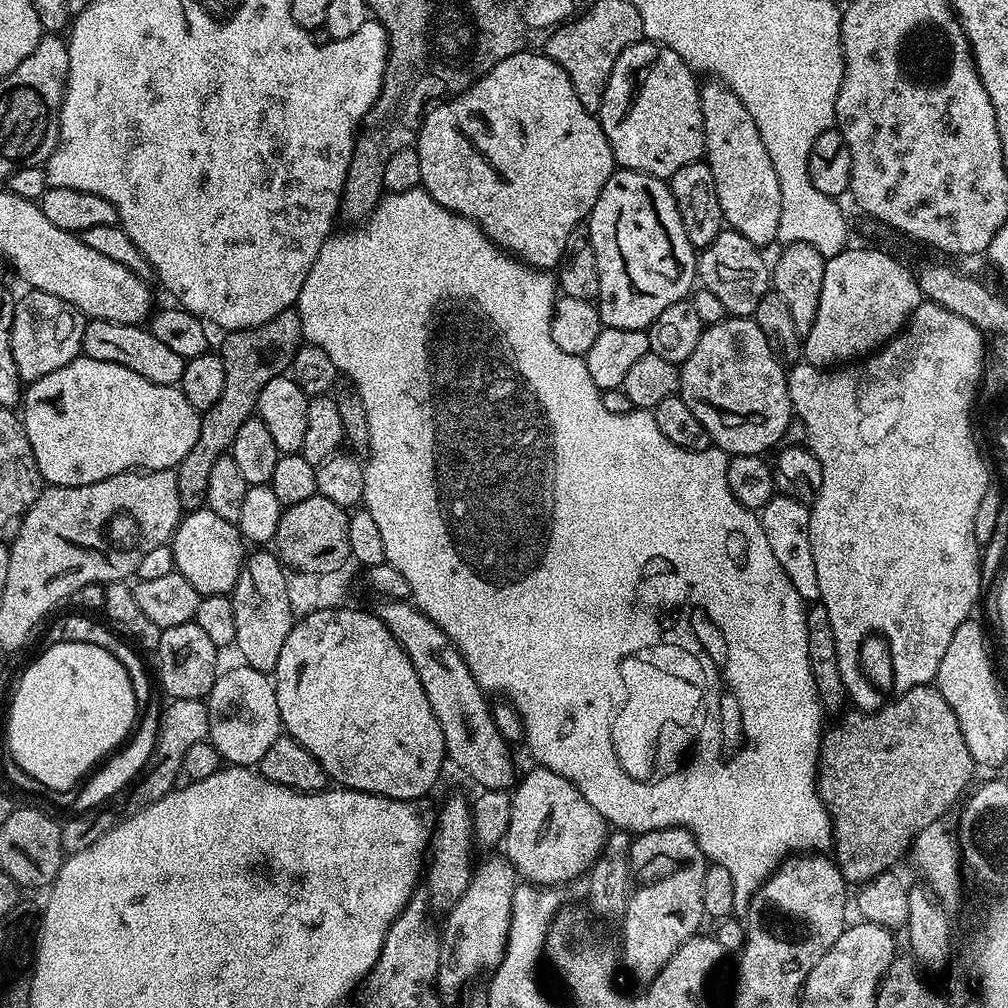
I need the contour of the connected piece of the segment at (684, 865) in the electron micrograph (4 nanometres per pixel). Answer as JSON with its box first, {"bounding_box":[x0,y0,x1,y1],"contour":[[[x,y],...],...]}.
{"bounding_box":[622,828,709,986],"contour":[[[663,828],[662,830],[654,830],[653,832],[641,832],[633,839],[630,846],[630,866],[634,873],[634,887],[628,894],[628,905],[622,917],[622,925],[624,924],[624,956],[622,952],[622,968],[629,972],[634,979],[640,983],[640,986],[647,986],[659,972],[662,966],[666,966],[666,962],[670,962],[670,958],[674,958],[674,954],[684,943],[694,935],[701,931],[700,923],[706,920],[704,915],[704,907],[702,906],[702,877],[705,876],[708,869],[709,861],[704,855],[704,851],[698,846],[698,842],[692,837],[691,832],[684,828]]]}

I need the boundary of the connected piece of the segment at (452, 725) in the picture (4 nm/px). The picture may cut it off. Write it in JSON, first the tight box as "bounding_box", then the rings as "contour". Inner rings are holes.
{"bounding_box":[378,599,518,790],"contour":[[[385,599],[378,608],[380,621],[394,634],[397,642],[404,647],[410,658],[426,698],[430,698],[430,710],[438,718],[444,735],[444,751],[481,789],[508,790],[517,783],[518,771],[512,761],[509,741],[504,739],[495,724],[493,709],[488,704],[489,697],[475,682],[466,666],[464,656],[445,636],[440,627],[435,626],[415,604],[408,600]]]}

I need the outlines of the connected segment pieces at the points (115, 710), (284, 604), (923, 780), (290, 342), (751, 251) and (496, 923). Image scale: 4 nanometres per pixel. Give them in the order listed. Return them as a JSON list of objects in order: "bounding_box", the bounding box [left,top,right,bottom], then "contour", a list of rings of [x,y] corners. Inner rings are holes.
[{"bounding_box":[6,640,138,794],"contour":[[[62,640],[49,643],[47,646],[49,648],[24,673],[22,671],[19,673],[18,683],[11,693],[10,707],[6,713],[6,719],[8,719],[8,744],[6,744],[6,748],[7,751],[11,752],[14,762],[18,762],[18,766],[22,766],[22,770],[26,770],[26,774],[30,774],[30,778],[42,782],[42,786],[46,786],[49,793],[55,794],[55,792],[68,791],[71,793],[101,761],[111,756],[121,744],[129,739],[130,733],[138,720],[138,709],[134,698],[134,690],[132,689],[132,676],[130,672],[124,669],[127,668],[125,661],[118,659],[114,654],[110,654],[102,646],[94,646],[86,642],[66,642]]]},{"bounding_box":[232,550,294,674],"contour":[[[252,550],[244,557],[244,565],[238,574],[236,587],[232,589],[234,602],[234,626],[236,627],[235,651],[240,651],[239,658],[245,665],[254,670],[267,674],[275,673],[278,666],[278,654],[282,654],[282,646],[290,634],[294,617],[290,610],[289,595],[287,593],[287,575],[285,565],[279,556],[272,550]]]},{"bounding_box":[816,684,974,886],"contour":[[[923,684],[917,688],[906,690],[906,694],[898,696],[894,700],[889,700],[888,703],[872,712],[851,711],[845,711],[839,717],[841,720],[829,732],[827,729],[823,733],[820,742],[820,760],[816,763],[816,789],[820,795],[820,801],[823,802],[829,816],[832,817],[832,848],[834,849],[836,865],[840,867],[840,873],[845,884],[859,886],[867,884],[878,874],[895,869],[897,867],[895,864],[900,860],[900,848],[911,849],[917,834],[937,823],[941,819],[939,816],[943,814],[944,807],[947,804],[952,804],[956,799],[958,799],[957,801],[961,799],[960,791],[972,780],[974,761],[970,749],[966,746],[966,738],[962,738],[962,726],[958,726],[958,718],[954,718],[954,710],[950,710],[950,702],[946,702],[946,698],[942,698],[942,694],[935,686]]]},{"bounding_box":[174,307,302,510],"contour":[[[295,307],[288,308],[282,314],[270,318],[257,328],[237,328],[229,331],[228,336],[218,347],[218,354],[226,366],[226,386],[222,389],[222,398],[210,406],[208,412],[200,418],[198,442],[194,442],[194,450],[182,458],[174,471],[178,478],[180,506],[184,510],[195,510],[205,507],[206,486],[210,482],[210,469],[218,458],[231,449],[234,434],[238,434],[242,422],[246,422],[256,412],[258,394],[266,387],[270,378],[285,375],[291,369],[296,351],[302,347],[300,331],[300,315]]]},{"bounding_box":[698,230,770,317],"contour":[[[725,230],[710,242],[698,256],[698,280],[710,294],[722,301],[725,313],[729,317],[755,317],[758,302],[770,291],[770,264],[764,261],[759,247],[750,243],[742,234]]]},{"bounding_box":[436,854,518,997],"contour":[[[488,854],[484,861],[475,865],[472,873],[470,886],[466,886],[466,894],[458,898],[458,902],[446,914],[448,920],[442,924],[442,935],[440,936],[440,961],[438,962],[438,974],[436,975],[436,991],[441,997],[459,997],[460,987],[468,984],[479,972],[487,973],[495,969],[508,945],[508,931],[510,930],[510,918],[512,917],[512,899],[514,890],[518,883],[516,868],[508,861],[508,857],[503,854]]]}]

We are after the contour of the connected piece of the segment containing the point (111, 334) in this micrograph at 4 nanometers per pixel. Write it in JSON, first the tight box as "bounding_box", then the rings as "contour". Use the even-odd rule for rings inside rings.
{"bounding_box":[80,319,184,386],"contour":[[[89,319],[82,330],[80,351],[98,362],[114,362],[126,366],[126,370],[134,370],[134,374],[142,374],[142,378],[162,386],[179,385],[184,369],[182,354],[170,350],[170,346],[165,346],[159,338],[154,338],[151,330],[139,324]]]}

